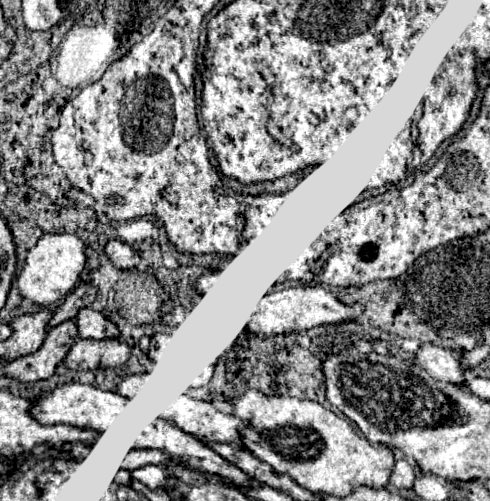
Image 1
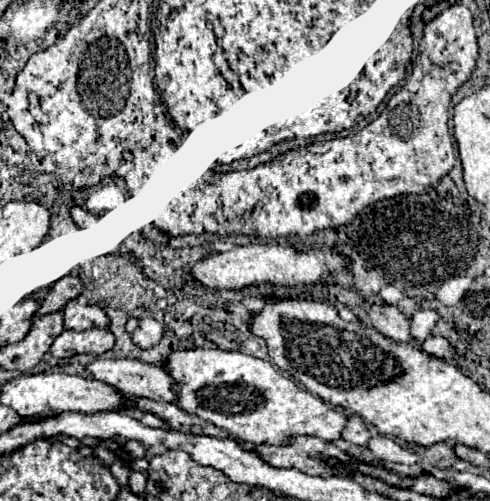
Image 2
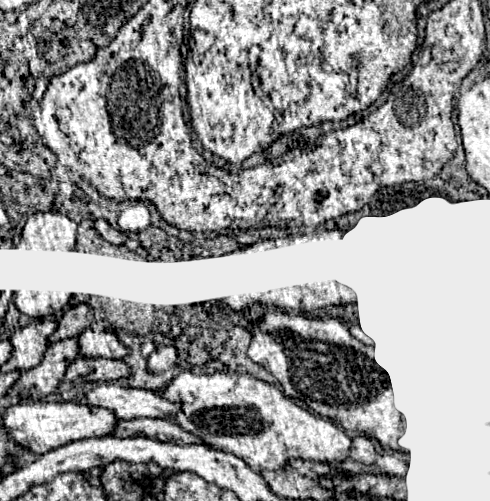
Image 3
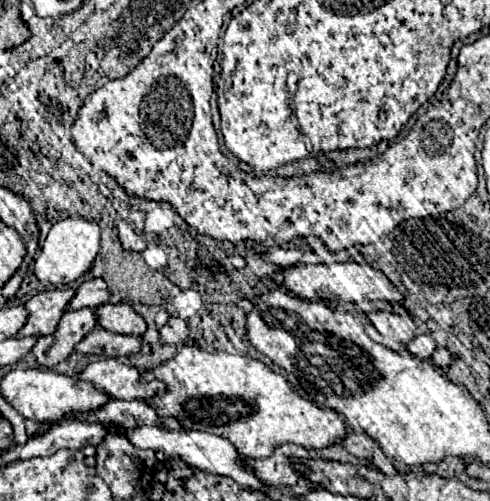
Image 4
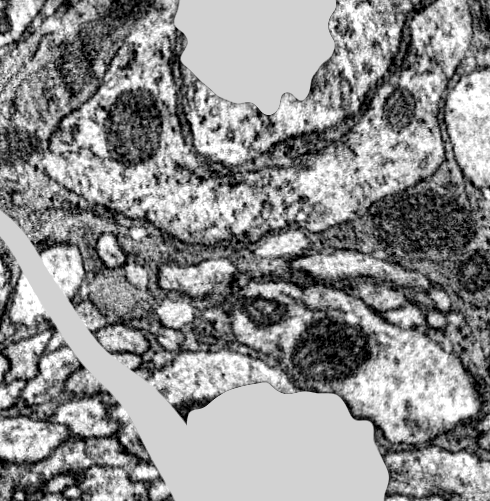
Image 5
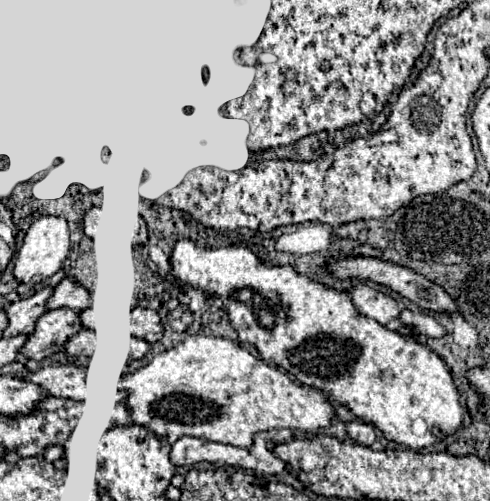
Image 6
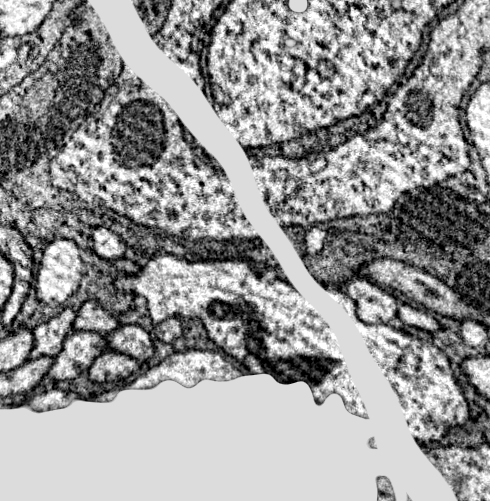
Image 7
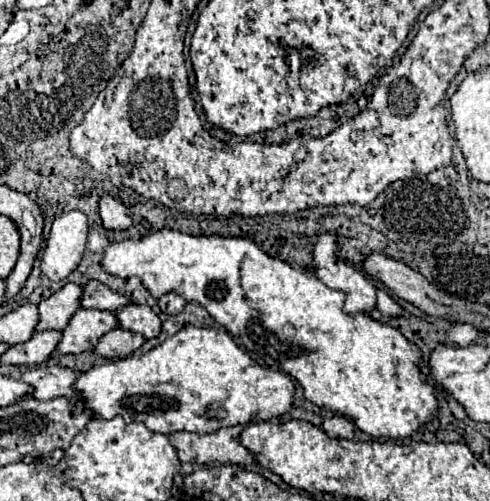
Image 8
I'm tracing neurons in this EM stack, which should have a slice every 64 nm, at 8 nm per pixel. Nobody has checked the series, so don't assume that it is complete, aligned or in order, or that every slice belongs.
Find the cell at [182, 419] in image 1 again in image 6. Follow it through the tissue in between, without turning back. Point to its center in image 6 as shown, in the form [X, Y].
[69, 382]

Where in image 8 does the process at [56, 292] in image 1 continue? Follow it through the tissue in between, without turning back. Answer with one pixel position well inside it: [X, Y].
[67, 241]

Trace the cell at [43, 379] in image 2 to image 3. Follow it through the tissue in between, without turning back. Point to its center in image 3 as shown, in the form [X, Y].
[41, 426]

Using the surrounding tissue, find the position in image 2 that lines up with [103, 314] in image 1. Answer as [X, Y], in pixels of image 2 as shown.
[84, 306]

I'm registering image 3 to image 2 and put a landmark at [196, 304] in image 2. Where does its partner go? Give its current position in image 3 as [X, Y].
[208, 336]

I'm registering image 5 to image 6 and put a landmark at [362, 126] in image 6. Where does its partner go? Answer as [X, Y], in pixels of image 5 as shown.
[337, 123]

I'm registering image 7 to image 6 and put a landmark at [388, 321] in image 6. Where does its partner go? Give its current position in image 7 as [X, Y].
[392, 321]

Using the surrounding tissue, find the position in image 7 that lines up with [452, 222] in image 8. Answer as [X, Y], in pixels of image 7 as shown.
[471, 226]

